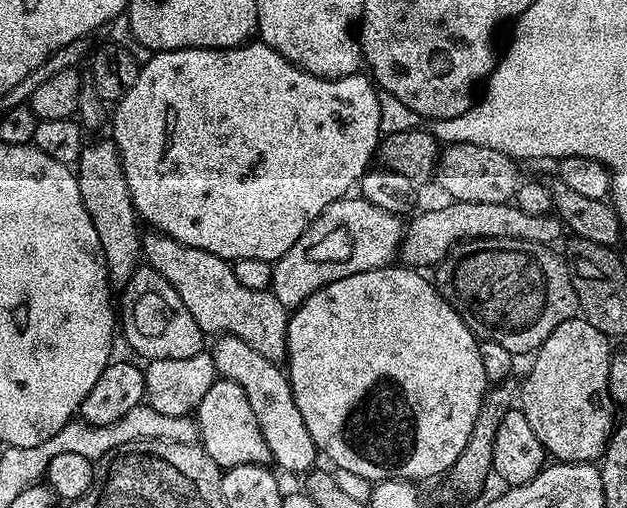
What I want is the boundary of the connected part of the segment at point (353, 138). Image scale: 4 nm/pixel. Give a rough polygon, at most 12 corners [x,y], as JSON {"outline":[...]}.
{"outline":[[155,52],[113,105],[139,217],[276,261],[375,159],[369,75]]}

